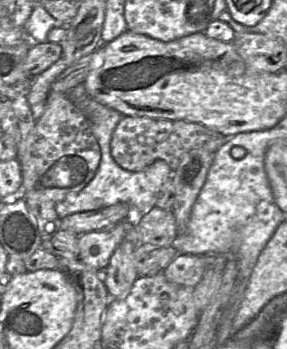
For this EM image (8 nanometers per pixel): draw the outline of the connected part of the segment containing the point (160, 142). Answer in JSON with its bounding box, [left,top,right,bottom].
[110,116,230,171]

